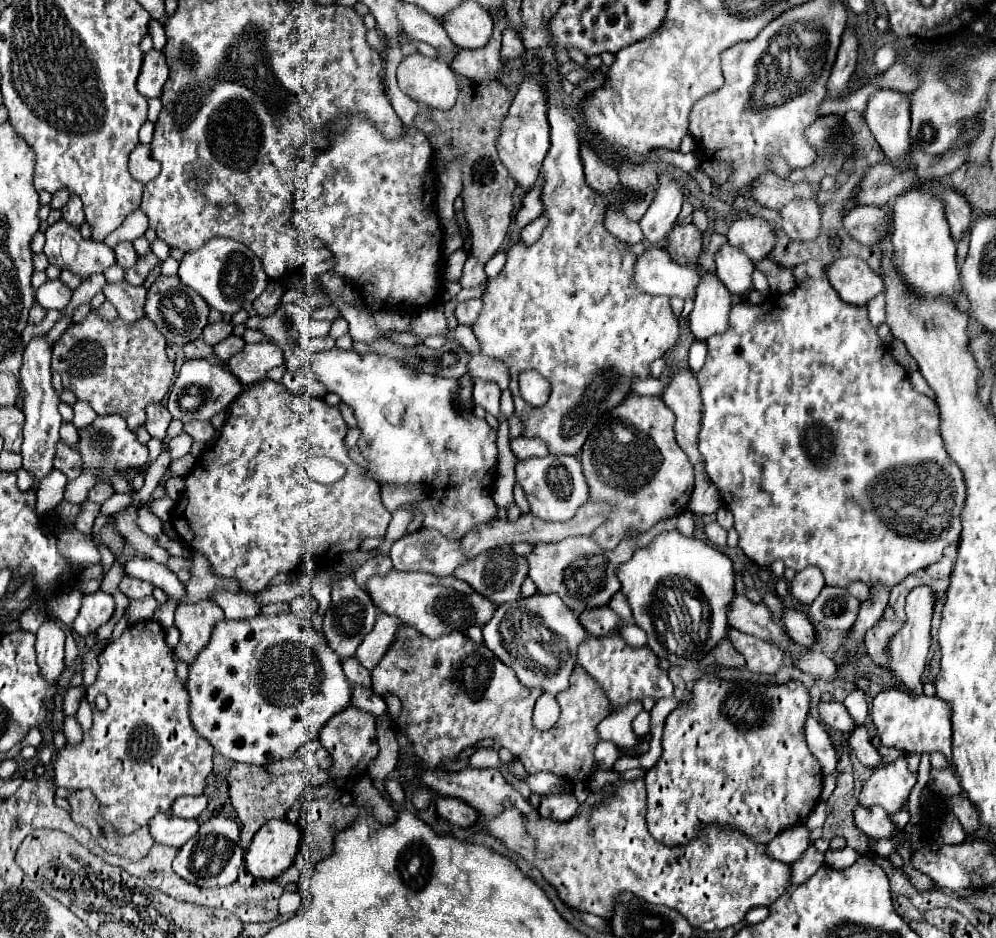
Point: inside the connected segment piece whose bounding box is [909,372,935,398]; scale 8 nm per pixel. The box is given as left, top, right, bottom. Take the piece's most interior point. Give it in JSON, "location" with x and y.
{"location":[917,380]}

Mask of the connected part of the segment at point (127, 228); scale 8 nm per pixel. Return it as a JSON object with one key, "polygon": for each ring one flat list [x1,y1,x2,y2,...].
{"polygon":[[135,210,133,214,129,214,129,220,125,220,125,224,121,224,121,228,117,228,117,232,111,232,105,238,105,244,109,248,115,248,119,242,133,242,133,240,141,238,147,228,149,228,147,216,141,210]]}

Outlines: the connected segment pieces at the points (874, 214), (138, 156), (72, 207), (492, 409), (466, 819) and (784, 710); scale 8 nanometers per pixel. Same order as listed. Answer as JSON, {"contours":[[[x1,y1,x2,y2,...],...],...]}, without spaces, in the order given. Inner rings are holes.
{"contours":[[[859,206,859,208,851,208,845,212,843,228,859,244,871,246,877,240,881,240,881,236,885,236,885,232,891,230,891,222,887,218,885,208]],[[137,144,133,148,133,152,129,154,129,172,141,184,147,184,153,178,157,178,159,176,159,168,161,166,157,164,157,160,151,158,149,144]],[[71,194,69,202,63,206,61,214,63,214,63,220,67,220,69,224,73,224,73,226,79,228,79,226,85,222,85,214,83,214,83,206,81,206,79,196]],[[475,380,473,406,481,406,493,418,499,416,499,396,501,396,501,390,495,384]],[[439,798,437,800,437,812,449,820,451,824,455,826,461,826,461,828,469,828,475,824,475,820,479,818,479,814,467,806,465,802,461,800,455,800,455,798]],[[763,676,737,686,717,678,699,680,687,704,665,720,661,738,663,754,645,774,649,834,661,844,681,846,695,838,703,824,721,822,739,828,759,844,769,844,785,828,803,824,817,806,823,788,823,772,803,740,807,716,809,694,797,682,777,686]]]}

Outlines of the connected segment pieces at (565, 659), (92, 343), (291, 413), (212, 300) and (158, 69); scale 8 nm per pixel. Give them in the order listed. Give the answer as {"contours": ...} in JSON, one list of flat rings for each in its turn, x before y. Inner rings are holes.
{"contours":[[[533,594,509,604,497,606,493,618,483,628,483,644,503,662,517,672,517,680,527,688,541,688,543,692,561,694,569,686,569,676,575,668,577,646,587,640,579,616,571,612,559,596],[539,642,543,652,529,652,527,644]],[[89,314,81,324,69,326,61,340,53,346,51,366,53,372,61,374,63,386,69,388,79,400,89,402,97,414,119,414,131,430,137,430,137,426,145,422,145,406,151,402,161,402,173,382,173,362,165,356,165,346,163,336,149,318,135,324,125,324,117,318,109,324,95,314]],[[263,380,263,382,259,382,259,384,255,384,255,386,251,386,251,388,245,388,245,390,243,390,243,392,241,392,241,394,239,394,239,398,237,398,237,400,235,400,235,402,233,402,233,404,231,404,231,410,229,410,229,418,227,418,227,422,225,422,225,426,223,426,223,430,221,430,221,434,219,434,219,440,215,440,215,444,213,444,213,442,211,442,211,444,209,444,209,446,207,446,207,450,205,450,205,452,203,452,203,456,201,456,201,460,199,460,199,464,197,464,197,466,195,466,195,468,193,468,193,472,191,472,191,474,189,474,189,476,187,476,187,478,185,478,185,492,183,492,183,498,181,498,181,500,179,500,179,504,177,504,177,508,175,508,175,512,173,512,173,518,171,518,171,520,173,520,173,528,175,528,175,530,177,530,177,534,179,534,179,536,181,536,181,538,183,538,183,542,185,542,185,544,189,544,189,548,193,548,193,550,197,550,197,552,201,552,201,554,203,554,203,556,205,556,205,558,207,558,207,560,209,560,209,564,211,564,211,568,213,568,213,572,215,572,215,574,219,574,219,576,227,576,227,578,237,578,237,580,239,580,239,582,241,582,241,588,243,588,243,590,247,590,247,592,261,592,261,590,265,590,265,588,267,588,267,586,269,586,269,584,271,584,271,580,273,580,273,578,275,578,275,576,277,576,277,574,289,574,289,572,291,572,291,570,293,570,293,568,295,568,295,566,297,566,297,564,299,564,299,562,301,562,301,560,303,560,303,556,308,556,308,561,309,561,309,560,310,560,310,561,312,561,312,563,311,563,311,564,309,564,309,563,308,563,308,565,313,565,313,563,314,563,314,558,313,558,313,557,312,557,312,556,315,556,315,554,317,554,317,556,319,556,319,554,325,554,325,552,329,552,329,550,331,550,331,548,333,548,333,546,337,546,337,544,339,544,339,550,357,550,357,546,359,546,359,544,361,544,361,542,363,542,363,540,367,540,367,538,381,538,381,536,385,536,385,532,387,532,387,526,389,526,389,510,385,510,385,506,383,506,383,504,381,504,381,498,379,498,379,486,377,486,377,482,371,482,371,480,369,480,369,478,367,478,367,476,365,476,365,474,363,474,363,470,361,470,361,468,359,468,359,466,357,466,357,464,355,464,355,462,353,462,353,460,351,460,351,458,349,458,349,450,347,450,347,446,345,446,345,436,347,436,347,432,349,432,349,430,347,430,347,424,345,424,345,422,343,422,343,418,341,418,341,412,339,412,339,408,335,408,335,406,329,406,329,404,327,404,327,402,325,402,325,400,319,400,319,398,313,398,313,396,293,396,293,394,289,394,289,392,287,392,287,390,285,390,285,386,283,386,283,384,279,384,279,382,273,382,273,380],[319,456,327,456,327,458,333,458,333,460,337,460,337,462,341,462,341,464,343,464,343,466,345,466,345,468,347,468,347,472,345,472,345,476,341,476,341,480,339,480,339,482,335,482,335,484,319,484,319,482,315,482,315,480,313,480,313,478,311,478,311,474,309,474,309,464,311,464,311,460,313,460,313,458,319,458]],[[213,238,203,248,185,254,183,262,179,264,179,278,185,286,191,286,193,290,197,290,201,294,201,298,209,304,209,308,221,312,223,316,233,316,235,312,239,312,243,308,245,298,247,298,247,304,251,304,265,290,265,286,269,282,267,274,263,272,261,260,247,246,243,246,235,240,229,240,229,238]],[[153,48,143,56,141,72,137,78,137,90,145,98,159,98,167,76,169,76,169,70,165,64,165,56,163,56,163,52,157,52]]]}

